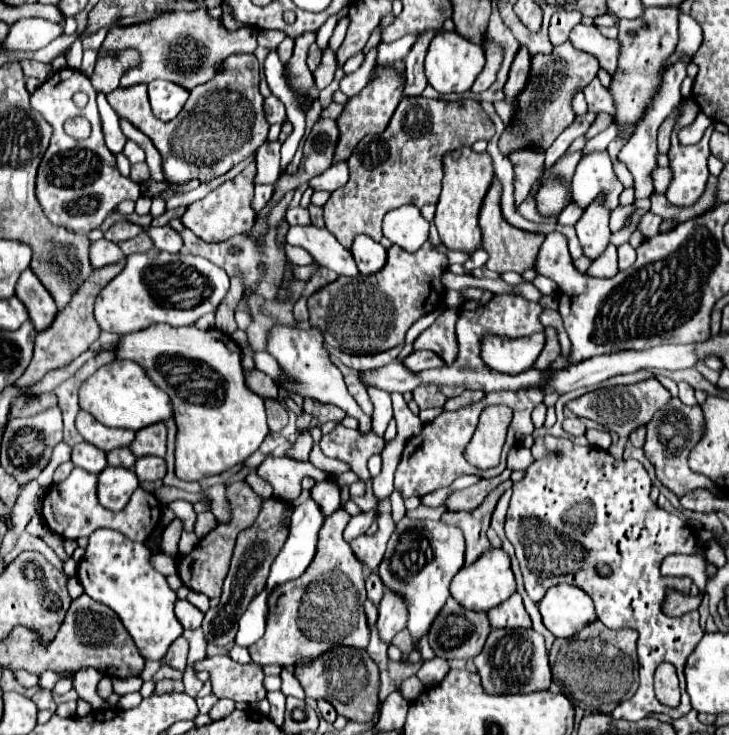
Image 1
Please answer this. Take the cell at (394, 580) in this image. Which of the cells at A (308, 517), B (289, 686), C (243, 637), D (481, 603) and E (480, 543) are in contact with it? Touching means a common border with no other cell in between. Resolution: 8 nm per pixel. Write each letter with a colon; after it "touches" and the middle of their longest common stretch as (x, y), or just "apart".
A: apart
B: apart
C: apart
D: touches (453, 578)
E: touches (462, 535)

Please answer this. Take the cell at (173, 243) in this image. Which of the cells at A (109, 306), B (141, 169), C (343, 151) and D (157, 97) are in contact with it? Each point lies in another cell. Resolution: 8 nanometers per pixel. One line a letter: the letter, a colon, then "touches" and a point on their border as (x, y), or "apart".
A: touches (166, 250)
B: apart
C: apart
D: apart

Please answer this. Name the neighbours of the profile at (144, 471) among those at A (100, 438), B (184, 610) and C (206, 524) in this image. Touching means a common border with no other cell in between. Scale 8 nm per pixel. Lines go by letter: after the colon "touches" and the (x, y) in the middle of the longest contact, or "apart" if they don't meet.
A: apart
B: apart
C: apart

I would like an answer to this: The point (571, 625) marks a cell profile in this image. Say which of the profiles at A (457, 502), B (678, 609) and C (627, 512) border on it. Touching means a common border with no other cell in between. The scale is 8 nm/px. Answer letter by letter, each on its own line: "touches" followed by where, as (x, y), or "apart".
A: apart
B: apart
C: touches (576, 587)

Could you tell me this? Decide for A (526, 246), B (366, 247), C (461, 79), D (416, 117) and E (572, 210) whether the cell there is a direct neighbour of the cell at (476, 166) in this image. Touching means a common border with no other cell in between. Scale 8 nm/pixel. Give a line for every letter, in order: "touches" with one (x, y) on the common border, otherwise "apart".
A: touches (479, 211)
B: apart
C: apart
D: touches (443, 169)
E: apart

